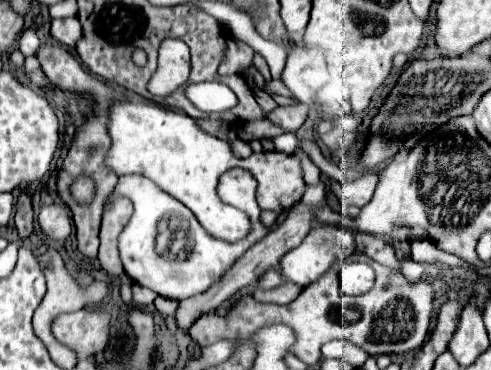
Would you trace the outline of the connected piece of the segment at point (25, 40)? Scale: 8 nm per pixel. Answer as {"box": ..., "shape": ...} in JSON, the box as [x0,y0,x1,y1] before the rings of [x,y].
{"box":[18,24,40,56],"shape":[[[32,24],[26,26],[24,32],[20,34],[20,40],[18,40],[18,48],[20,48],[20,52],[22,52],[24,56],[28,56],[28,54],[36,54],[38,44],[40,44],[40,40],[38,40],[38,36],[36,36],[36,28],[34,28]]]}

